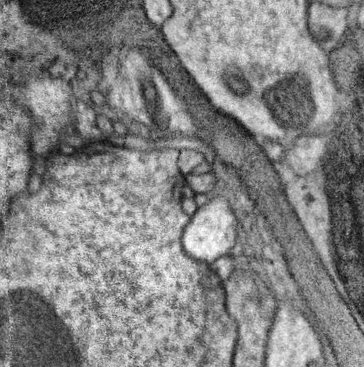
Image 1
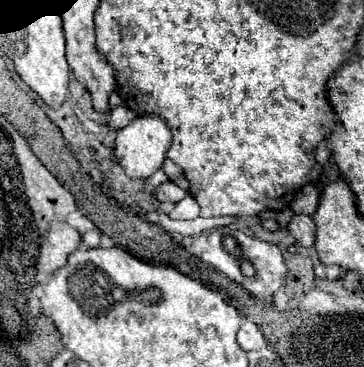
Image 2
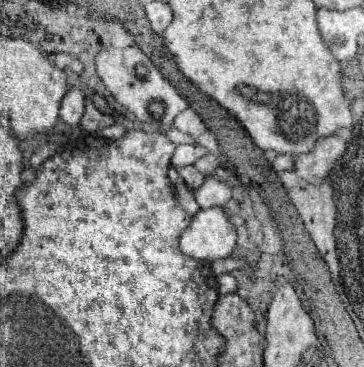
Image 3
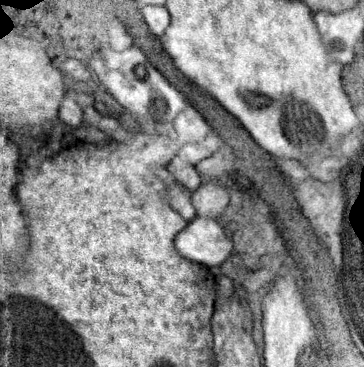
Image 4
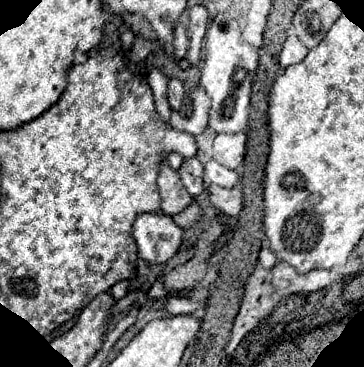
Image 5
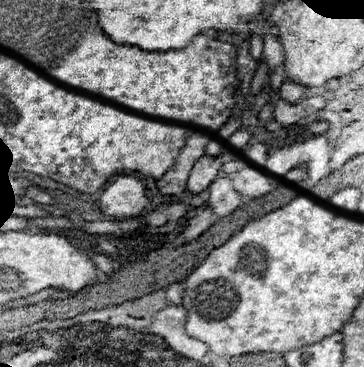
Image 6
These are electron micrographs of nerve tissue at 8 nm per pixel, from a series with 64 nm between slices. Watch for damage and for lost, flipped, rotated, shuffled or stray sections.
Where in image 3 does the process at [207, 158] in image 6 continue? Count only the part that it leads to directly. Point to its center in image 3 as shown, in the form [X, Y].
[194, 179]

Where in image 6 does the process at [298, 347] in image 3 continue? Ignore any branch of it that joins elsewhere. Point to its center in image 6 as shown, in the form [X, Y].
[5, 266]

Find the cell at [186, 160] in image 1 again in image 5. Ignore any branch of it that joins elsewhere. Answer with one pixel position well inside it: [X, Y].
[220, 175]

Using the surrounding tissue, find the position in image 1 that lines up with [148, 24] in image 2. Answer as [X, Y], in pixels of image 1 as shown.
[176, 344]

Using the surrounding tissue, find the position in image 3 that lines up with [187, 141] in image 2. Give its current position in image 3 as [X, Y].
[165, 227]

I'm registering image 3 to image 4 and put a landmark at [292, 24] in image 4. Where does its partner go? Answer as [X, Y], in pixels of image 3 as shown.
[296, 19]

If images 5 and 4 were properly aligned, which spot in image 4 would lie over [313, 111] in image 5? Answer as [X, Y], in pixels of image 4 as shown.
[215, 43]

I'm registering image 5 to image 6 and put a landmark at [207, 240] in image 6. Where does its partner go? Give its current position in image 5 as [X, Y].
[249, 210]

